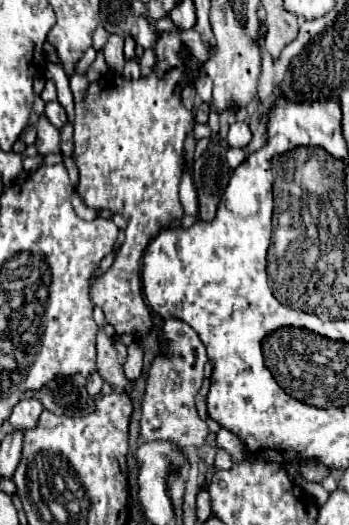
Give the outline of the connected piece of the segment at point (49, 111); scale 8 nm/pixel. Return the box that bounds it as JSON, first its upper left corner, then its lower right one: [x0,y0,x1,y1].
[43,101,67,129]

